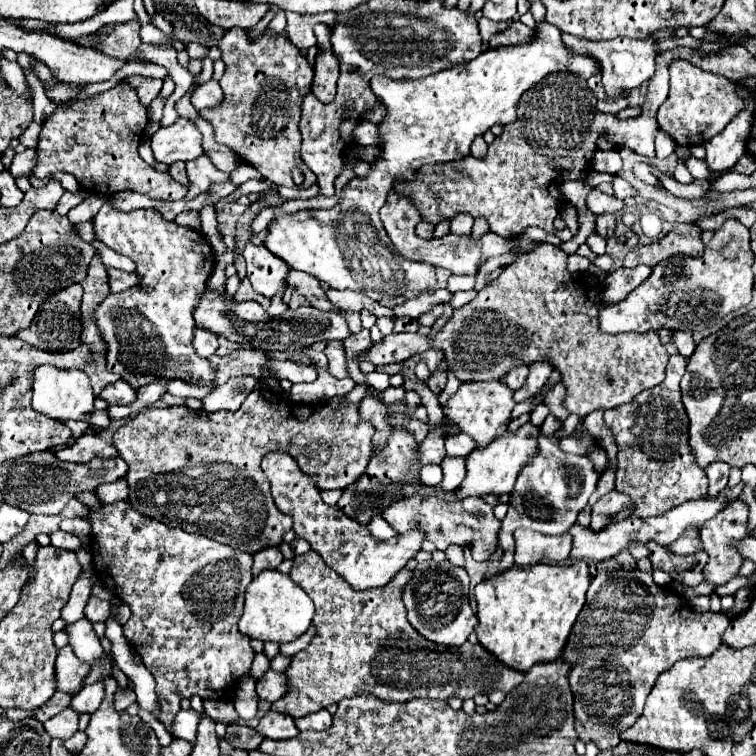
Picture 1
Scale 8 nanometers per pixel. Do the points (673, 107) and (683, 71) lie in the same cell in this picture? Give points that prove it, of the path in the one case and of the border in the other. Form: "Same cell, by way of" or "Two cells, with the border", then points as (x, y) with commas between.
Same cell, by way of (681, 92)

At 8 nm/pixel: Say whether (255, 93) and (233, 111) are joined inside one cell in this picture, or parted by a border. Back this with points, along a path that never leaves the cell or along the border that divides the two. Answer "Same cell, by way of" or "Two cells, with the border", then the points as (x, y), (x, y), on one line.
Same cell, by way of (246, 106)

